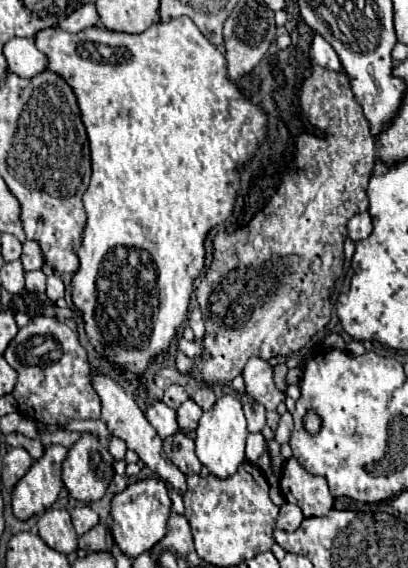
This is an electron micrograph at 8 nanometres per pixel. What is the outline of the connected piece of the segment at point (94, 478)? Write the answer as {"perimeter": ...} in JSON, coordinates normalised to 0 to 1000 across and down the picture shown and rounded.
{"perimeter":[[[203,764],[164,796],[164,806],[154,813],[154,849],[159,849],[159,859],[169,863],[169,870],[184,877],[184,880],[199,880],[199,884],[228,884],[228,880],[243,880],[252,877],[257,863],[262,863],[262,852],[272,849],[277,842],[277,803],[267,799],[262,785],[228,764]]]}

